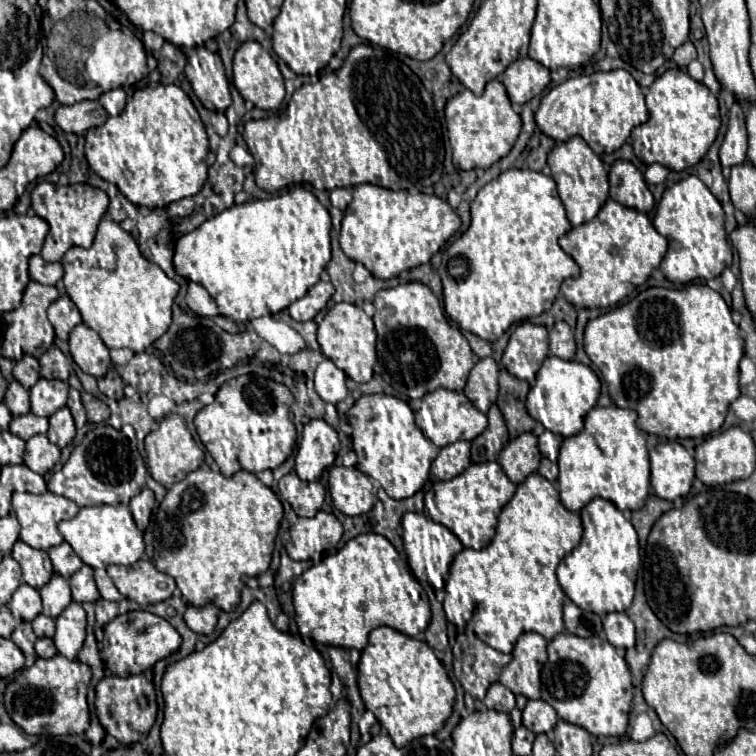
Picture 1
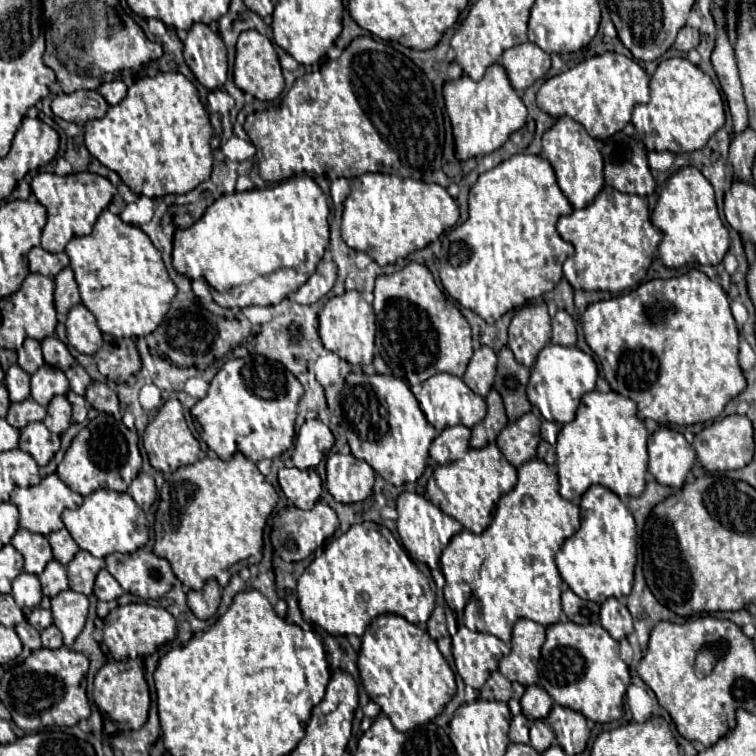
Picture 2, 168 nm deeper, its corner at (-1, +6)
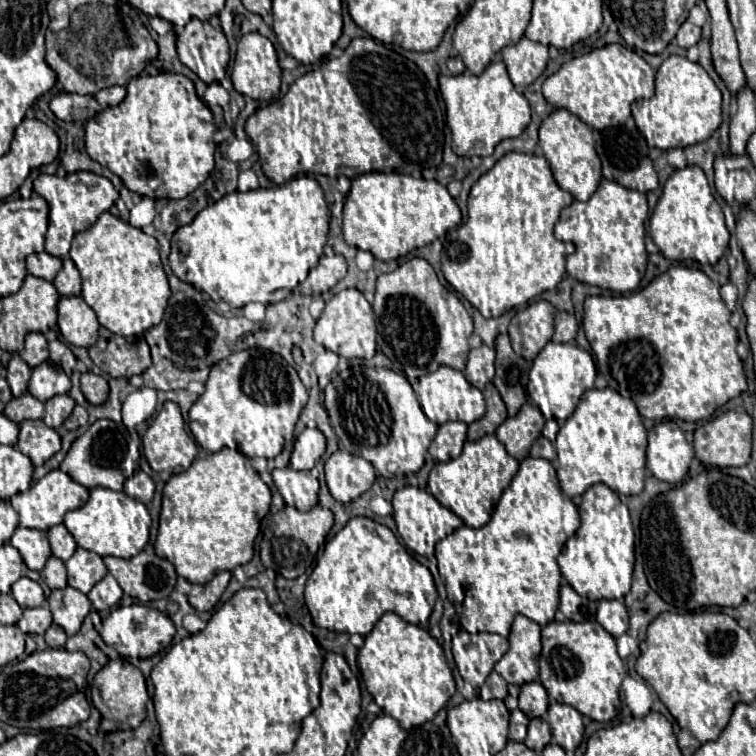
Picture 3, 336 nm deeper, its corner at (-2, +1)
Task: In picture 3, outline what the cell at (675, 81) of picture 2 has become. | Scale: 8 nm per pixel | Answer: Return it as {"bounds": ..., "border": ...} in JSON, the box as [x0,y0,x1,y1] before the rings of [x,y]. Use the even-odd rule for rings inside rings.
{"bounds":[631,55,722,151],"border":[[[672,55],[656,71],[656,93],[652,99],[638,100],[631,107],[636,127],[646,137],[648,147],[662,151],[690,147],[708,141],[722,123],[722,94],[702,65],[686,57]]]}

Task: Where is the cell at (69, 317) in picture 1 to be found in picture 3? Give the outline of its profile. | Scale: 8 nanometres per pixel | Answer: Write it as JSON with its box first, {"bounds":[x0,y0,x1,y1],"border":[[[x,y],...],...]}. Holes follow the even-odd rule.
{"bounds":[54,259,80,297],"border":[[[64,259],[64,267],[56,275],[54,287],[58,289],[60,297],[78,297],[80,295],[80,273],[74,267],[72,259]]]}

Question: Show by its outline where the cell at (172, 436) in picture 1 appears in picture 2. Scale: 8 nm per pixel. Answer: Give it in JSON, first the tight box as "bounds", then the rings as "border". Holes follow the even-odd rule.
{"bounds":[143,398,199,472],"border":[[[169,398],[161,410],[157,412],[157,416],[147,424],[147,430],[143,434],[143,448],[149,456],[149,462],[155,470],[159,472],[173,472],[177,470],[179,466],[185,466],[185,464],[193,464],[199,460],[199,442],[193,438],[191,430],[187,428],[187,422],[183,418],[183,408],[181,408],[181,402],[177,398]]]}

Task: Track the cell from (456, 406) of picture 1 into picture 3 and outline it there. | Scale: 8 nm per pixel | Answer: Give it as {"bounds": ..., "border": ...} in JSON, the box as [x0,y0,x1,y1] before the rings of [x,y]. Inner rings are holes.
{"bounds":[408,367,486,425],"border":[[[440,367],[438,371],[424,375],[418,380],[408,380],[417,394],[424,414],[430,421],[434,421],[438,425],[448,423],[448,421],[464,421],[470,425],[470,423],[482,419],[482,415],[486,413],[486,403],[484,403],[482,391],[472,387],[466,381],[466,377],[462,375],[462,371],[456,371],[452,367]]]}

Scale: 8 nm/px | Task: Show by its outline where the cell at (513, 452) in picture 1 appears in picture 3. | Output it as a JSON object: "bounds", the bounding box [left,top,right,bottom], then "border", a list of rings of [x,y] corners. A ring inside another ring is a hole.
{"bounds":[496,403,544,461],"border":[[[526,403],[516,417],[508,417],[496,431],[496,439],[506,447],[508,455],[522,461],[528,457],[530,447],[540,437],[544,417],[538,407]]]}

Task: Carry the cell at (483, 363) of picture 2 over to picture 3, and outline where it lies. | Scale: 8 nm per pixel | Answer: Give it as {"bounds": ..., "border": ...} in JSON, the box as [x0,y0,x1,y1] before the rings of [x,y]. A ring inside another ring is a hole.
{"bounds":[464,345,494,391],"border":[[[482,345],[478,349],[472,349],[470,355],[468,355],[464,375],[480,391],[488,383],[492,383],[492,379],[494,379],[494,349],[490,349],[486,345]]]}

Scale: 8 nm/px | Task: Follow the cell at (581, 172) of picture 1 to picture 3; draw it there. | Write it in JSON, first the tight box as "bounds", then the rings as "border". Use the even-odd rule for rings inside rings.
{"bounds":[540,109,602,201],"border":[[[566,109],[550,113],[540,125],[540,147],[544,151],[546,161],[552,167],[556,183],[564,191],[568,191],[576,201],[586,201],[590,199],[590,195],[594,195],[602,181],[602,171],[598,153],[594,149],[592,129],[586,123],[582,123],[576,115],[572,115]]]}

